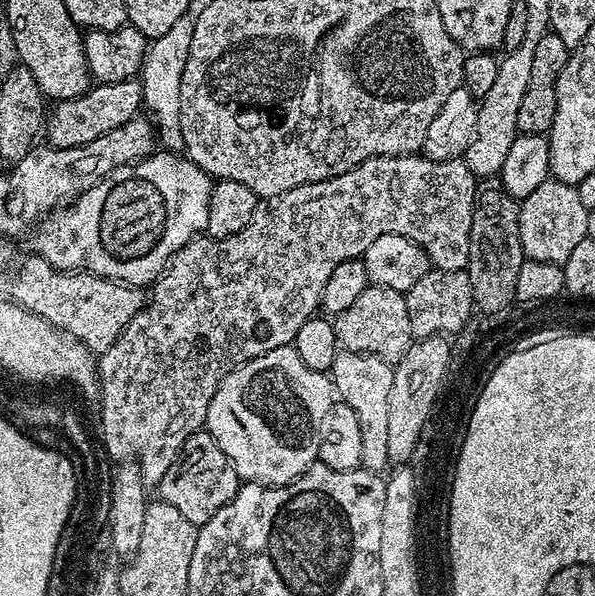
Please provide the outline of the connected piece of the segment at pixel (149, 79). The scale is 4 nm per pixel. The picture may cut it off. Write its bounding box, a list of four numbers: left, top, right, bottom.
[138,16,194,151]

